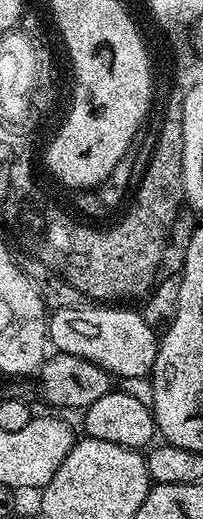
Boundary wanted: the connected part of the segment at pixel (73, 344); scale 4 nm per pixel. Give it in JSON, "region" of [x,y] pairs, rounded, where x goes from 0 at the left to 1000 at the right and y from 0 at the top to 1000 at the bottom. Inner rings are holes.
{"region":[[[591,588],[433,590],[453,592],[315,592],[261,607],[251,601],[232,617],[251,667],[300,684],[463,696],[463,703],[522,711],[576,732],[724,732],[759,711],[778,680],[773,632],[719,626],[685,597],[606,599],[616,593]]]}

